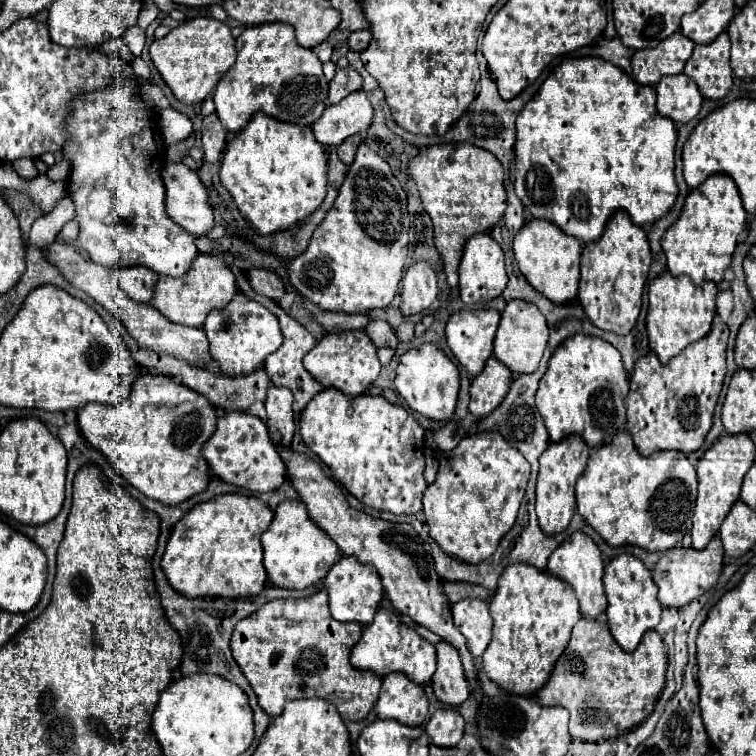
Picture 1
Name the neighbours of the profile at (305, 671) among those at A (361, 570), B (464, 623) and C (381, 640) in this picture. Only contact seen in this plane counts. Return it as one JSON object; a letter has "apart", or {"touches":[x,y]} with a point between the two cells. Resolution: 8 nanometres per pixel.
{"A":{"touches":[330,612]},"B":"apart","C":{"touches":[357,667]}}

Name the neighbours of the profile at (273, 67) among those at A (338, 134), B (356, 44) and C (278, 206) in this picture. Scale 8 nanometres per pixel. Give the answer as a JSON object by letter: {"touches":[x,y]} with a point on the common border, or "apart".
{"A":{"touches":[320,116]},"B":"apart","C":{"touches":[276,119]}}

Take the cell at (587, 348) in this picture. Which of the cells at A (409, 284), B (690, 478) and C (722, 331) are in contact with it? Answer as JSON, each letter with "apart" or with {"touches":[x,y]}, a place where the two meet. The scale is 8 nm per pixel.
{"A":"apart","B":{"touches":[606,442]},"C":{"touches":[626,398]}}

